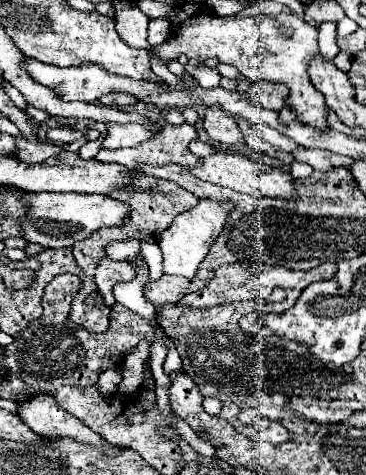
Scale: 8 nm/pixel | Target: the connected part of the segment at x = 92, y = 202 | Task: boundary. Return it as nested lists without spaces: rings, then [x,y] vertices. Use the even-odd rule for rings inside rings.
[[[21,191],[23,207],[27,209],[23,217],[19,217],[19,227],[23,239],[41,243],[43,247],[59,249],[73,247],[77,241],[91,237],[95,231],[103,227],[123,227],[131,215],[131,207],[125,201],[117,201],[109,195],[99,193],[25,193]]]

